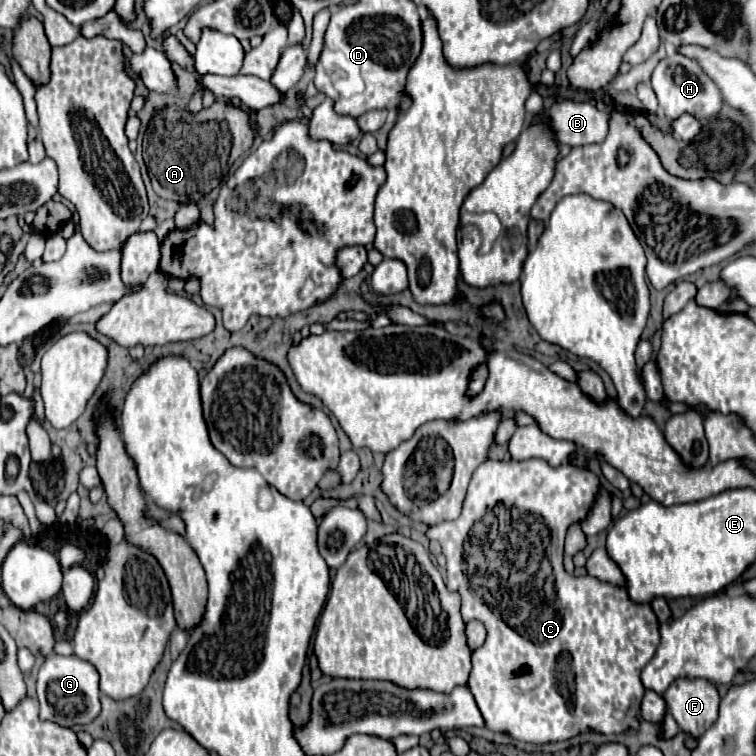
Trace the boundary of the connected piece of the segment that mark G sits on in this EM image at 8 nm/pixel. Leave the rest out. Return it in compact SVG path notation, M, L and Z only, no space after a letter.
M51 654L37 676L37 700L41 706L39 718L55 722L65 728L85 726L97 718L101 712L99 702L99 674L93 664L77 656L59 656Z

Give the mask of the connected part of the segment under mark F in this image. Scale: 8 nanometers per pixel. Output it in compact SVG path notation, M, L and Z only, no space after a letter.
M679 678L669 686L663 698L679 728L693 738L699 738L717 720L719 694L707 680Z

